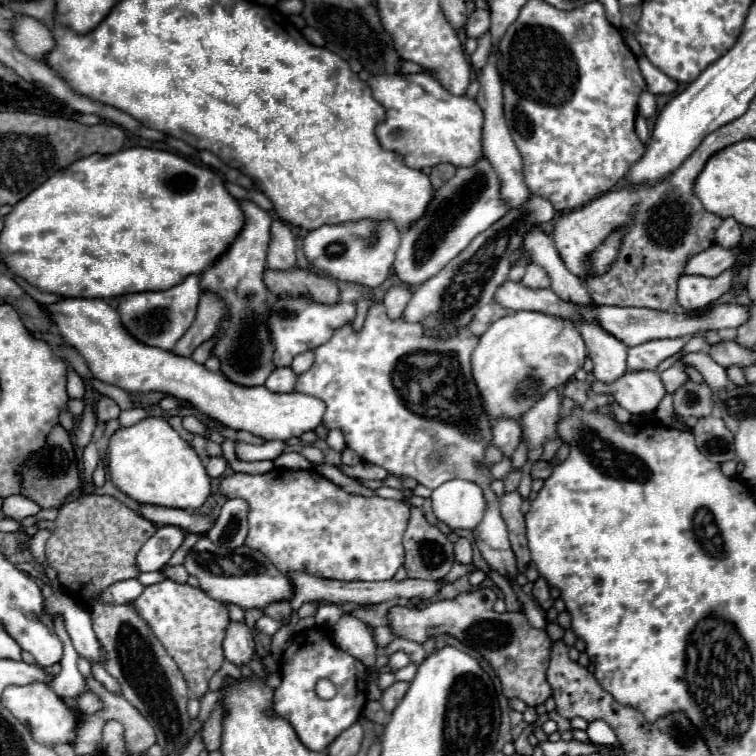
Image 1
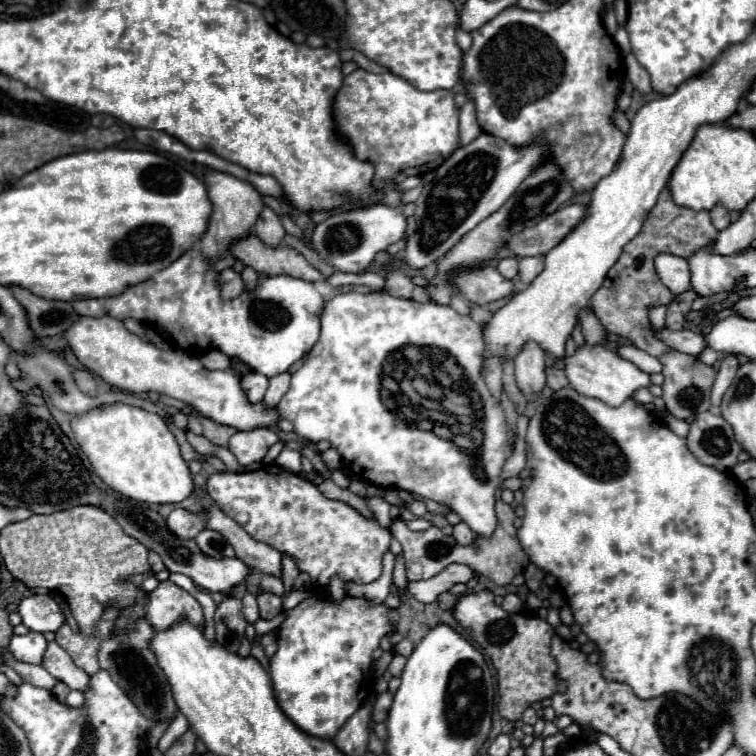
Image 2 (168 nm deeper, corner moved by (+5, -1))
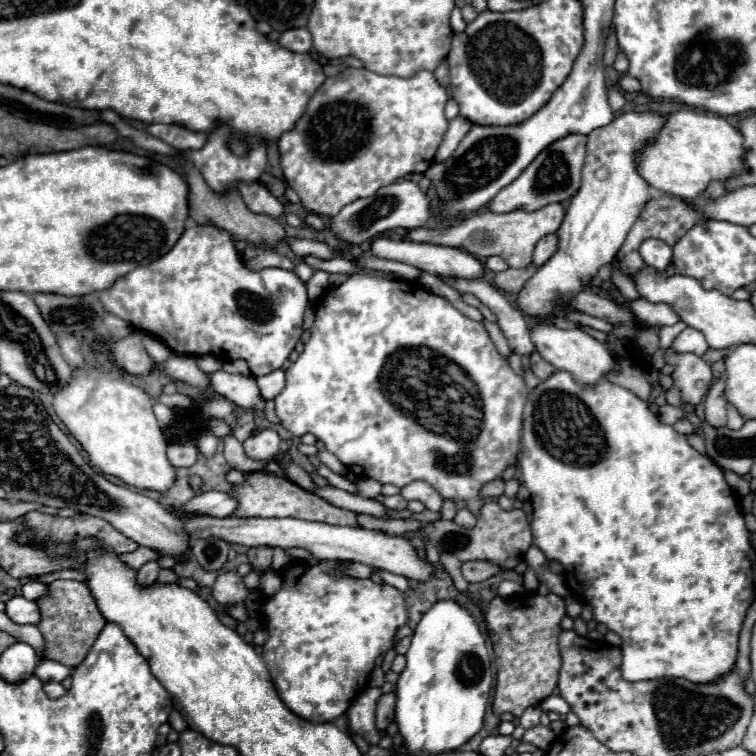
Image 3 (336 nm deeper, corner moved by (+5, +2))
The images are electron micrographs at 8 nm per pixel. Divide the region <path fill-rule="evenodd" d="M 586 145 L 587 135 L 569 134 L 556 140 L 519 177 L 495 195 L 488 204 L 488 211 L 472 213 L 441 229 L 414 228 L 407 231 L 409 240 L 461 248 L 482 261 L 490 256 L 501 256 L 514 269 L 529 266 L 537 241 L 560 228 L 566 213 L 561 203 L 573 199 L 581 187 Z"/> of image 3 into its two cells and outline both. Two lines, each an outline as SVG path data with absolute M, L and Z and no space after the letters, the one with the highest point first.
M569 134L545 148L509 186L489 202L488 211L497 215L508 212L536 212L550 203L562 203L573 199L582 182L582 171L586 159L587 135Z
M561 203L549 204L536 212L513 211L497 215L491 211L472 213L452 226L441 229L414 228L407 231L410 241L432 243L466 250L482 261L490 256L501 256L510 268L521 269L532 264L535 245L540 238L556 233L565 218L566 210Z

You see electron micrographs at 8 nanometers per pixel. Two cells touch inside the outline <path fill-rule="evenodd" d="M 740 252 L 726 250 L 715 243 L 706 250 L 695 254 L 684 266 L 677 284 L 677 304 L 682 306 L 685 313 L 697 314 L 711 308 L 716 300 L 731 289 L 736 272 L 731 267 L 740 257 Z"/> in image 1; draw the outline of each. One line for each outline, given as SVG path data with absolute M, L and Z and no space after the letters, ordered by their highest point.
M715 243L706 250L695 254L683 269L683 274L716 278L724 270L729 270L740 257L740 252L726 250Z
M734 269L724 270L716 278L682 273L677 284L677 304L682 306L685 313L702 313L731 289L735 276Z

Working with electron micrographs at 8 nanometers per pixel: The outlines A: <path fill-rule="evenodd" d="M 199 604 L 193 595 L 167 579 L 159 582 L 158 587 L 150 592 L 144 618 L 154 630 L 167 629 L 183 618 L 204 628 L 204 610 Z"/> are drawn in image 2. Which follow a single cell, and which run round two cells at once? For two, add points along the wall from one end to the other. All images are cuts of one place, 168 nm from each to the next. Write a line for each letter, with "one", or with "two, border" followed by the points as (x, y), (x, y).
A: one

